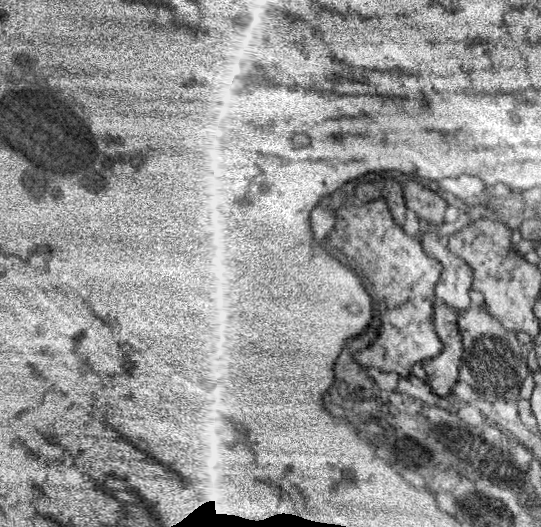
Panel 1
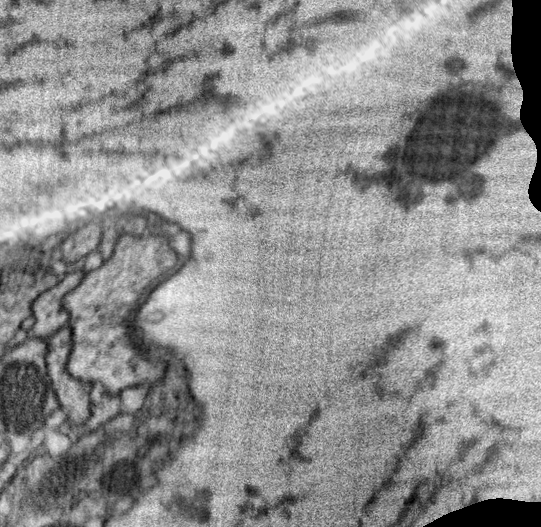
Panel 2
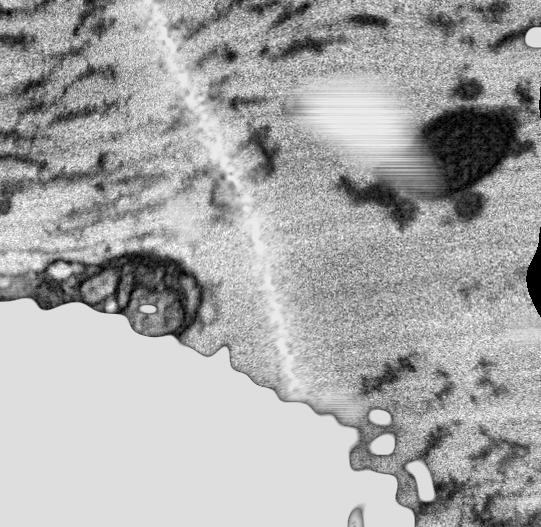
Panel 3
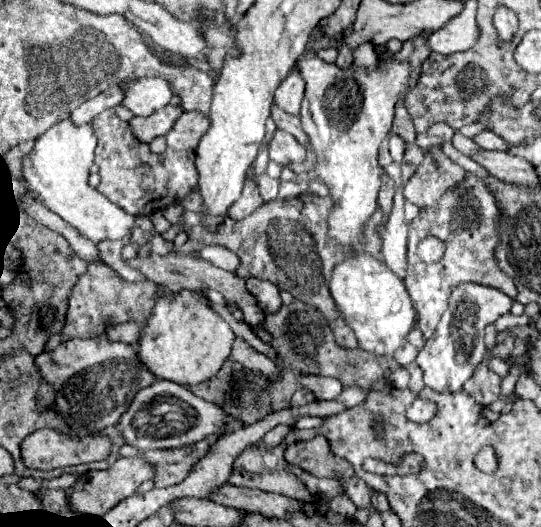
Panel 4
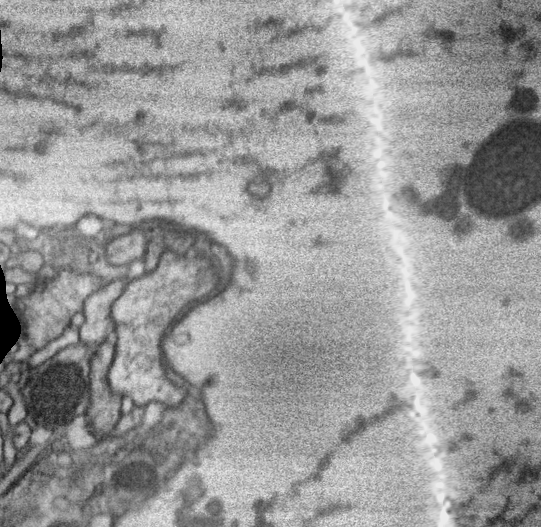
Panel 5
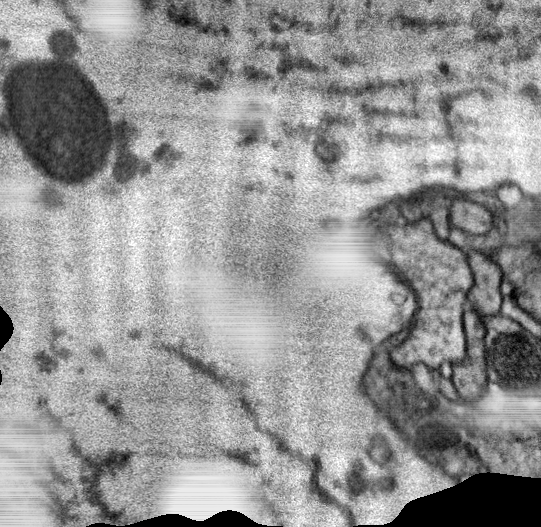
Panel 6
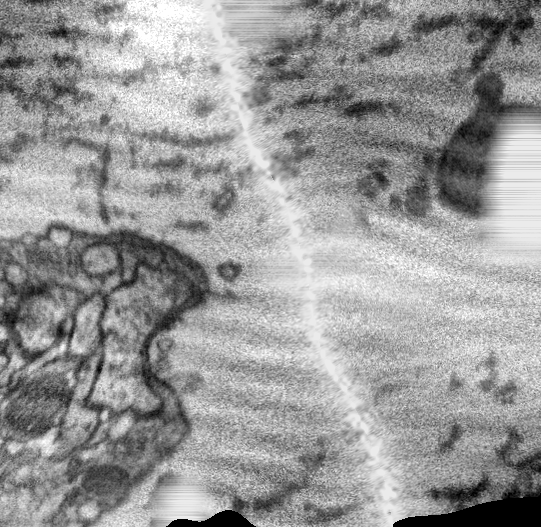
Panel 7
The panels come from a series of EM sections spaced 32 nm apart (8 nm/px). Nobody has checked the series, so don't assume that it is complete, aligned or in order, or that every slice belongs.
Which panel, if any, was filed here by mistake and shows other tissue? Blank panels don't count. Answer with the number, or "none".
4

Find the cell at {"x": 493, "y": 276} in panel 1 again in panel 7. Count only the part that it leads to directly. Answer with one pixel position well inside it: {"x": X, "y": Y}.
{"x": 37, "y": 325}

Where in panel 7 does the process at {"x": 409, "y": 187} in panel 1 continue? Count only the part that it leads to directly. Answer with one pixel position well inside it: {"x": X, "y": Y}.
{"x": 105, "y": 258}

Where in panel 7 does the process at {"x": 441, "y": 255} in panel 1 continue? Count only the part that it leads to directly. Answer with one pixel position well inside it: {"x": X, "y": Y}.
{"x": 86, "y": 340}

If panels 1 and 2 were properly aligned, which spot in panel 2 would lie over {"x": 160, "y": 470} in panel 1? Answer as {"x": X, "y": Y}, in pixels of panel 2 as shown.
{"x": 381, "y": 495}

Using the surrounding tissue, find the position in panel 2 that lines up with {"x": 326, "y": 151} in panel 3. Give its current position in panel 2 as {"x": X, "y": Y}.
{"x": 333, "y": 139}

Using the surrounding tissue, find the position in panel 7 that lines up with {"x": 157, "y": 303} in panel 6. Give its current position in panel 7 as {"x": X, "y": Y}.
{"x": 398, "y": 341}

